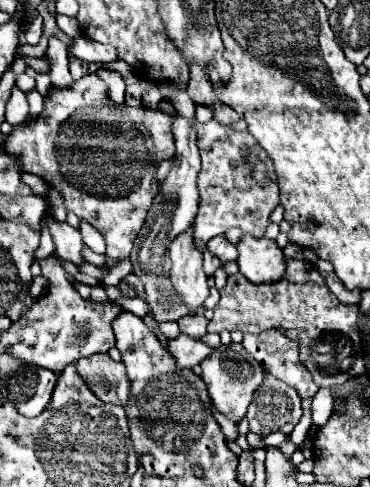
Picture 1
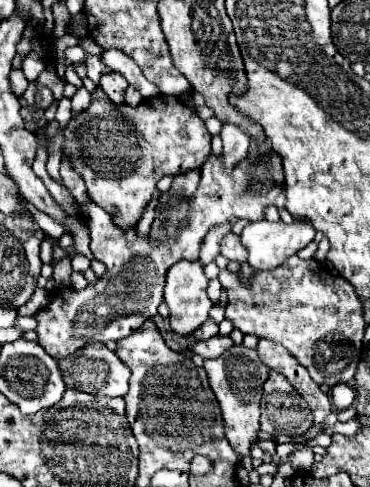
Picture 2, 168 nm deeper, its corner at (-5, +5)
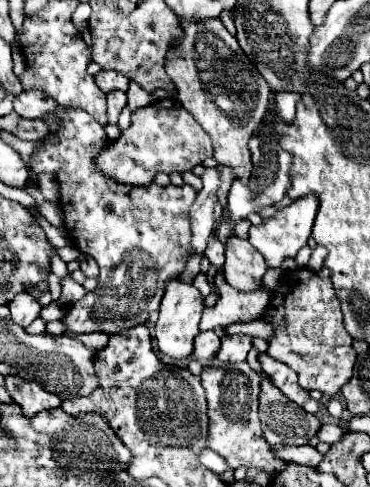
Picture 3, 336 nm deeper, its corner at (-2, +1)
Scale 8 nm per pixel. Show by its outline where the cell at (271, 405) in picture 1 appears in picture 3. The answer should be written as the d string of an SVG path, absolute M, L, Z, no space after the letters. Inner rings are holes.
M269 378L261 380L259 416L269 446L303 446L319 430L319 420L291 402Z

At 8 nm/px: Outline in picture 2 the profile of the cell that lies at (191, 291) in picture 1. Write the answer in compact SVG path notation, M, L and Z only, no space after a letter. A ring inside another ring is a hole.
M186 262L186 264L170 266L170 270L166 274L164 300L170 308L170 326L176 334L192 334L208 318L212 300L206 294L206 286L208 286L208 278L206 278L200 262Z

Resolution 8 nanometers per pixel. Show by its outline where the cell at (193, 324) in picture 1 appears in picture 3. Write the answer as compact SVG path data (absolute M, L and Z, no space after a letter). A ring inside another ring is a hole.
M213 330L199 332L199 336L195 338L193 358L197 358L197 360L211 360L211 358L217 356L219 346L221 346L221 340L217 338L217 334Z

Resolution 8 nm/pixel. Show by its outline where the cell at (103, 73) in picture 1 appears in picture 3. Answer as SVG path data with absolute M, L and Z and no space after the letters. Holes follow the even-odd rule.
M113 90L107 94L107 114L109 114L109 124L117 124L117 118L121 110L127 104L127 96L121 90Z

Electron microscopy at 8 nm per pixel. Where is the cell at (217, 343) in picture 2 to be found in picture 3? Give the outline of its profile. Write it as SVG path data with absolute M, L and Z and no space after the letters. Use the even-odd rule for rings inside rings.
M227 336L221 340L221 350L217 354L219 362L243 362L253 346L251 336Z

